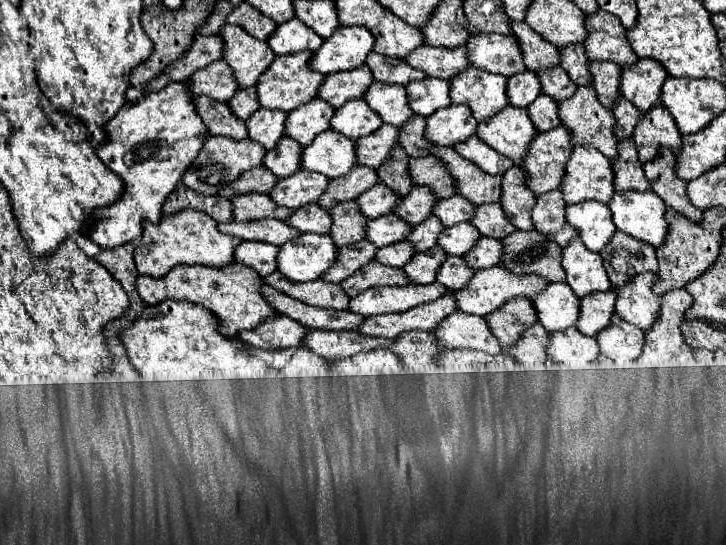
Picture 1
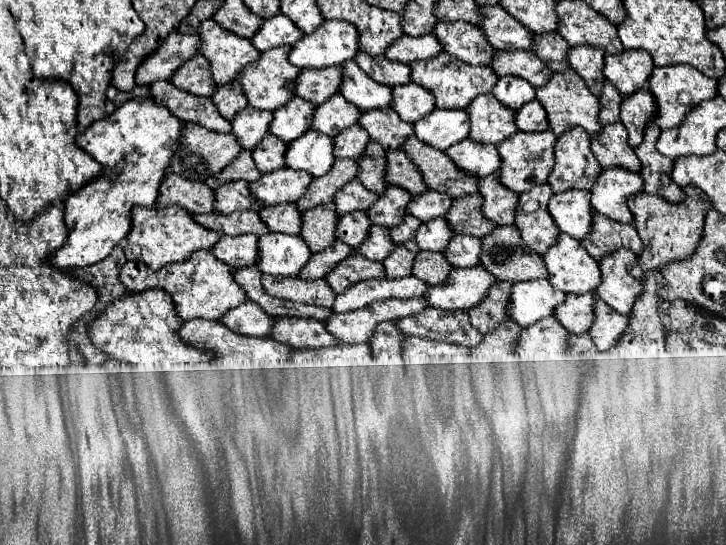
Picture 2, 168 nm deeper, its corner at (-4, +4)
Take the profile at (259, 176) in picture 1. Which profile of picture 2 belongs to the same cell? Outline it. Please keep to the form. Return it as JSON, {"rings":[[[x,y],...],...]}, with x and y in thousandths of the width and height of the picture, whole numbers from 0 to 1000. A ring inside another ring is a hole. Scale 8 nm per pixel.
{"rings":[[[339,275],[333,279],[333,286],[328,286],[328,294],[322,294],[322,301],[311,305],[298,327],[289,327],[284,338],[289,345],[300,345],[311,334],[320,334],[320,330],[339,330],[339,334],[353,334],[361,327],[361,316],[353,308],[350,294],[347,294],[347,279]]]}

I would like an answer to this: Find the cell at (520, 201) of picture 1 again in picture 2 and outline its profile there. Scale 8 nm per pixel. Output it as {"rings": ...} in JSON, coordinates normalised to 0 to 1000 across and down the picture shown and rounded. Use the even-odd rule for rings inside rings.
{"rings":[[[683,319],[661,327],[661,356],[667,360],[664,389],[680,411],[708,411],[711,382],[713,382],[713,356],[694,345],[694,338]]]}

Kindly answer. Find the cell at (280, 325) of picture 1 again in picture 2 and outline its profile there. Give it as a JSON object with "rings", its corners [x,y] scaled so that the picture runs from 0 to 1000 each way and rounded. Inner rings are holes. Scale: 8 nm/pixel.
{"rings":[[[342,554],[342,558],[331,558],[328,565],[320,565],[317,572],[311,572],[311,580],[303,591],[309,591],[320,609],[364,620],[375,613],[380,583],[366,576],[355,558]]]}

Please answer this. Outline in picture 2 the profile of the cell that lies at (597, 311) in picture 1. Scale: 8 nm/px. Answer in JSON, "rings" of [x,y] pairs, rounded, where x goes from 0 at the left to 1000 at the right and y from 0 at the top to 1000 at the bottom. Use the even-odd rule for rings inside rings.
{"rings":[[[818,536],[780,543],[777,558],[763,569],[763,580],[788,613],[807,613],[818,591]]]}

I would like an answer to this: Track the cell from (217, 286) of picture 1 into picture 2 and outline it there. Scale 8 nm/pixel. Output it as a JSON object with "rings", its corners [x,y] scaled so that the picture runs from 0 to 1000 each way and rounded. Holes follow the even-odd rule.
{"rings":[[[267,462],[267,470],[262,470],[259,477],[229,484],[226,492],[215,499],[207,495],[193,477],[174,481],[165,499],[165,514],[179,536],[190,536],[190,539],[198,532],[209,532],[209,528],[223,528],[234,536],[242,554],[245,580],[251,580],[253,587],[264,587],[264,583],[303,587],[314,569],[342,550],[333,525],[322,514],[322,495],[306,477],[300,477],[292,462]]]}

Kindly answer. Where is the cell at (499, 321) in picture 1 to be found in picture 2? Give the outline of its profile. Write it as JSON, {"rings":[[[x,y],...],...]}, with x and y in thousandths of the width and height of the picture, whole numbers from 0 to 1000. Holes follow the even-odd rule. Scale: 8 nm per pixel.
{"rings":[[[683,517],[680,528],[675,528],[669,550],[664,550],[658,565],[645,569],[647,591],[653,594],[653,602],[658,602],[664,613],[680,609],[680,602],[700,583],[705,525],[708,525],[705,517]]]}

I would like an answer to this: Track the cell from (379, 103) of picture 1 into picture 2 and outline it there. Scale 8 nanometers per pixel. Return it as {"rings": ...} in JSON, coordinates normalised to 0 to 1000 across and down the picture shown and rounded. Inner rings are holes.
{"rings":[[[488,110],[482,117],[474,117],[477,147],[471,147],[471,176],[490,191],[499,206],[504,202],[523,202],[540,194],[540,158],[521,154],[504,139]]]}

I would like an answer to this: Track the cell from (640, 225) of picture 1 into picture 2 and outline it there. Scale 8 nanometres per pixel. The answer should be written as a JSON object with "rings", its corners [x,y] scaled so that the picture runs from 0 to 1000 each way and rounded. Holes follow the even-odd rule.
{"rings":[[[840,308],[829,312],[824,338],[818,338],[815,374],[821,389],[829,389],[854,411],[873,415],[873,393],[865,382],[865,367],[882,352],[887,352],[882,319],[860,308]]]}

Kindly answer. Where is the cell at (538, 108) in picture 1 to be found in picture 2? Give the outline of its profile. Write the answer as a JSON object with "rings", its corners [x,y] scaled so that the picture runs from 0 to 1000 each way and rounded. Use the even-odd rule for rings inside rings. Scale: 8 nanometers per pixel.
{"rings":[[[730,183],[711,206],[711,228],[719,242],[747,242],[755,239],[755,213],[744,183]]]}

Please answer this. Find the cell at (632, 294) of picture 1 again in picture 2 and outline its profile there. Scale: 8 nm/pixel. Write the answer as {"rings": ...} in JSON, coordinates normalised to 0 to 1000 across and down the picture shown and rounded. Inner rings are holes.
{"rings":[[[846,462],[846,470],[835,470],[826,477],[829,495],[829,521],[824,525],[821,539],[843,561],[848,572],[862,580],[871,576],[876,547],[884,539],[884,521],[868,503],[868,492],[879,484],[879,470],[873,462]]]}

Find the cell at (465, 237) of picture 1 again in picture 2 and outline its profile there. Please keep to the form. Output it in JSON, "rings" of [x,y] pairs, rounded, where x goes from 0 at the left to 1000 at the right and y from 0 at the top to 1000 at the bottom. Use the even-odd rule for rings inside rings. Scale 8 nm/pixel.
{"rings":[[[606,400],[606,404],[584,407],[581,418],[576,418],[576,426],[573,426],[573,444],[581,459],[612,462],[625,433],[628,429],[625,429],[620,407],[614,407],[614,400]]]}

